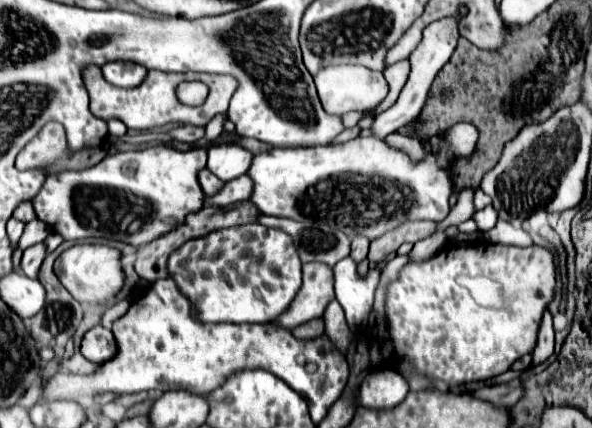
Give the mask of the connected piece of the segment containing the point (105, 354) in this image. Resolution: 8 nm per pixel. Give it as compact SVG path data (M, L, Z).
M103 325L93 327L83 337L81 353L83 353L83 357L87 357L89 361L95 361L95 363L105 363L105 361L113 359L117 355L117 343L115 343L113 333L109 329L105 329Z

